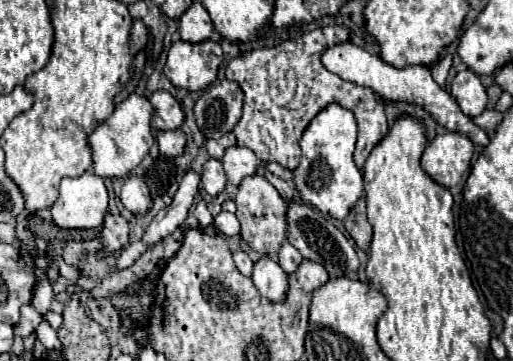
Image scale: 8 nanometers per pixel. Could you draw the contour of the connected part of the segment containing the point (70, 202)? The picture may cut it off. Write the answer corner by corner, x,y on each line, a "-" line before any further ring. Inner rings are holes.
91,171
75,179
63,179
51,215
55,225
63,229
99,229
107,215
107,189
103,179

